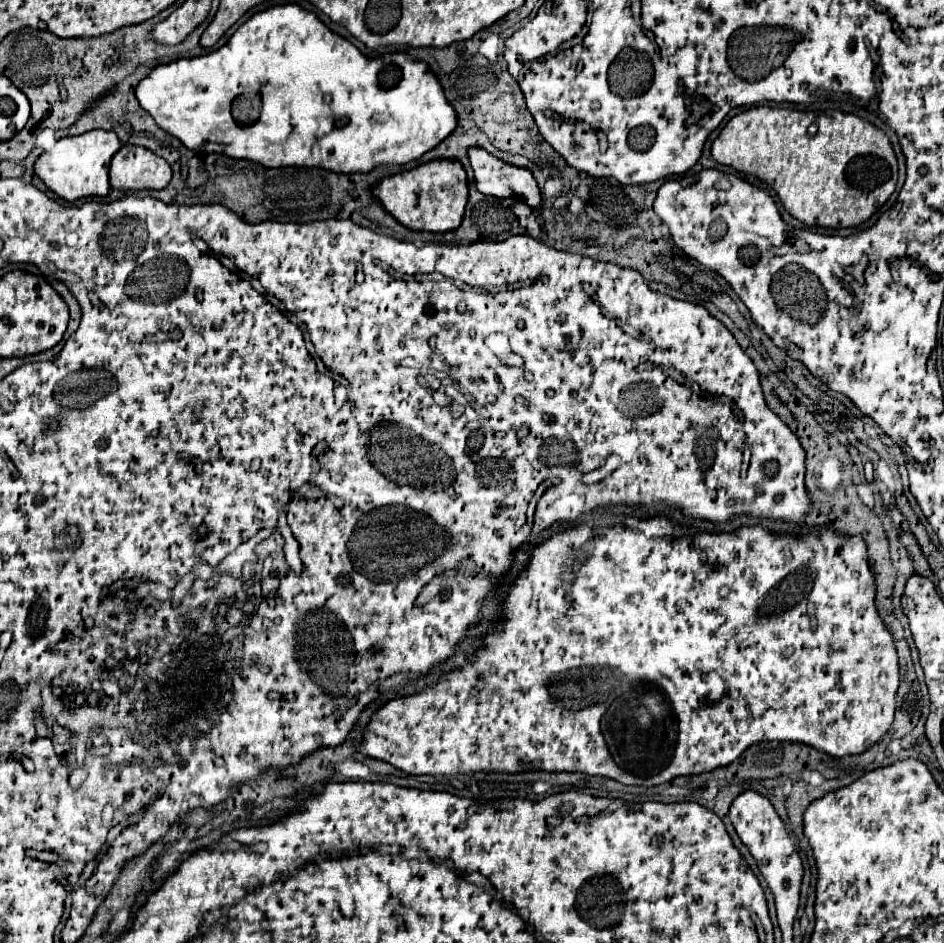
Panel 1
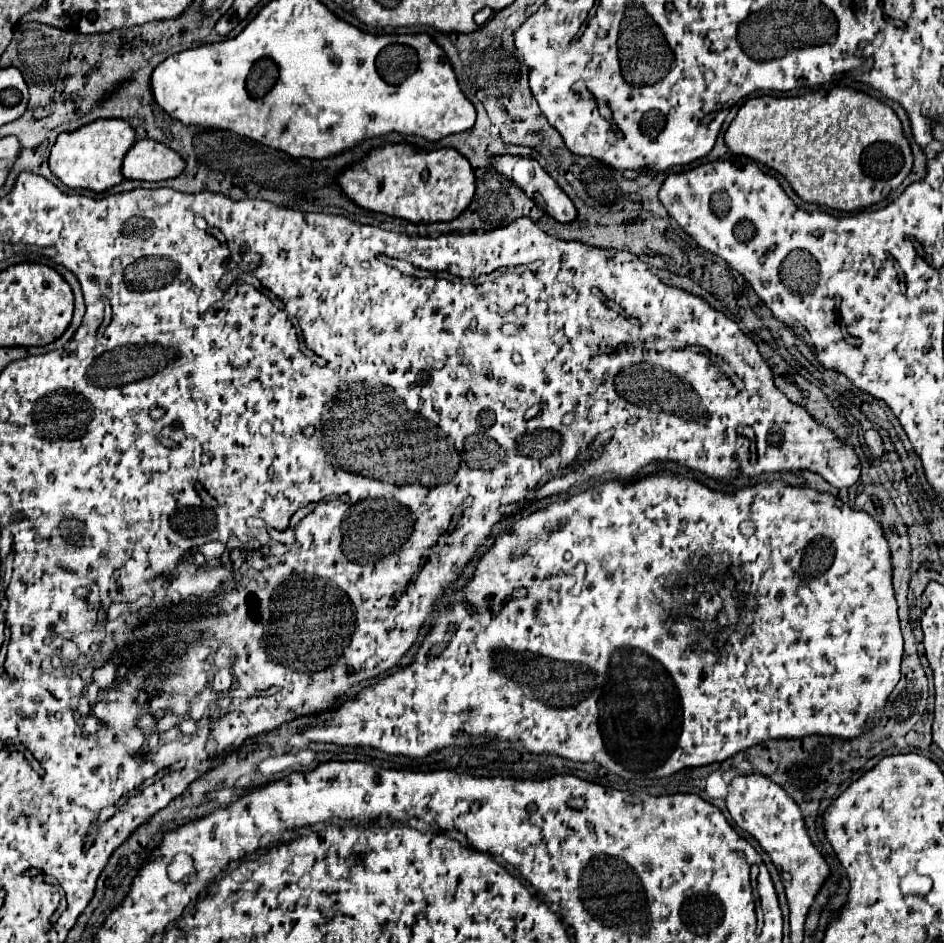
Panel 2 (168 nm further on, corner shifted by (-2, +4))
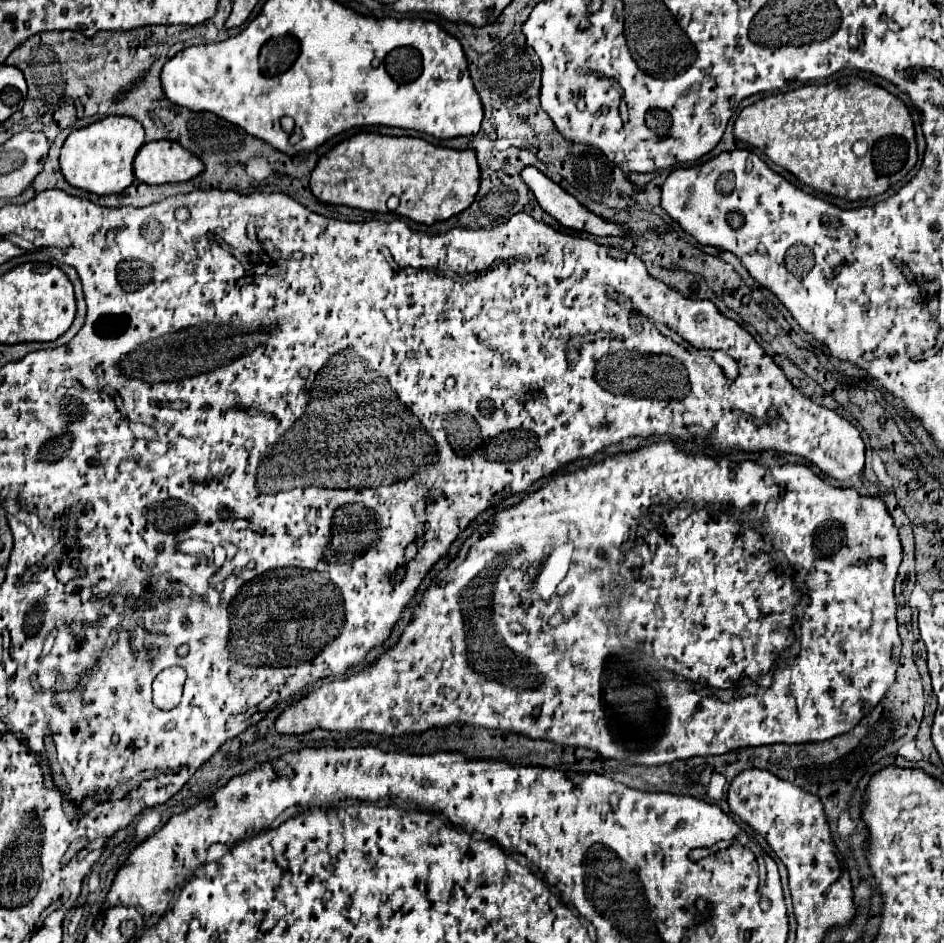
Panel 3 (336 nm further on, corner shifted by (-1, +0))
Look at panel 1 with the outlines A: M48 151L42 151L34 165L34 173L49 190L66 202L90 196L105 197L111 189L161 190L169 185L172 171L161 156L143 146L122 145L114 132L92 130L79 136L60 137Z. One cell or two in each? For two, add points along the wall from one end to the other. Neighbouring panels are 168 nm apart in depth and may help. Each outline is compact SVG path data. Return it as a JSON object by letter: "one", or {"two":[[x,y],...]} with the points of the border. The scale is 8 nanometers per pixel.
{"A":{"two":[[121,144],[112,156],[109,165],[109,184],[112,188]]}}

